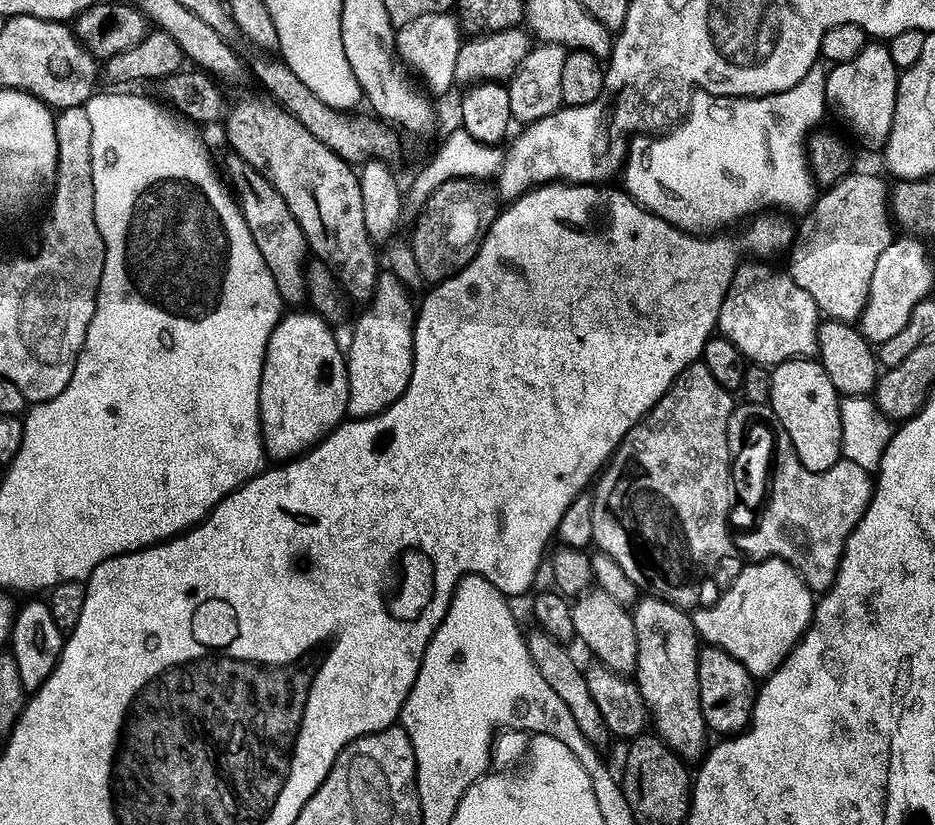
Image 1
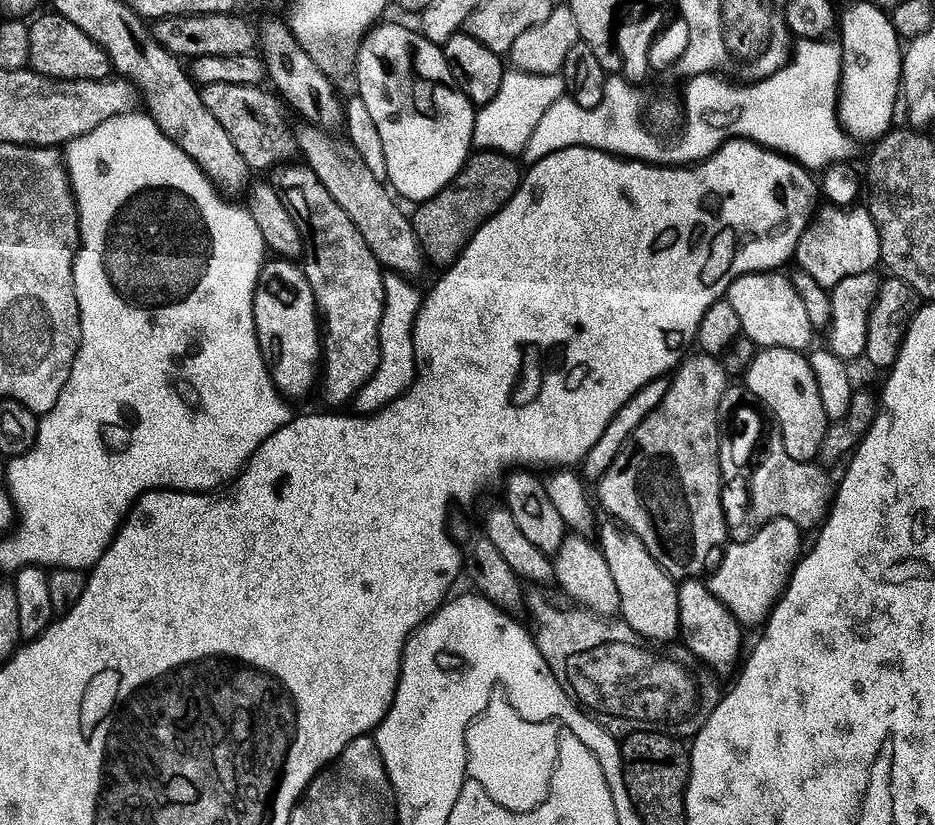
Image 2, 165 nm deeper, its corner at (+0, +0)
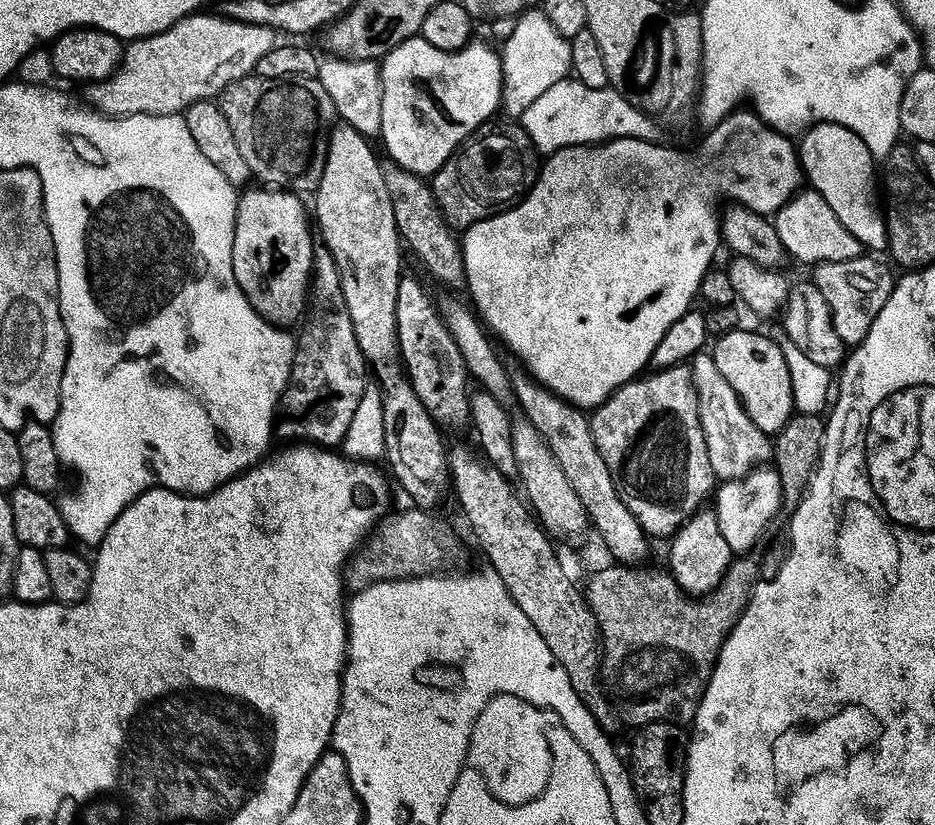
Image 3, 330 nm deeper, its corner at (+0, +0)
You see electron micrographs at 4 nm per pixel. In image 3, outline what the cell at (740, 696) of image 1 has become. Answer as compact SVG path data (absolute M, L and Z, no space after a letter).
M697 510L685 520L671 537L672 545L668 548L667 571L676 579L676 585L693 598L706 596L714 591L734 559L726 538L722 538L722 530L718 530L715 511L704 511Z

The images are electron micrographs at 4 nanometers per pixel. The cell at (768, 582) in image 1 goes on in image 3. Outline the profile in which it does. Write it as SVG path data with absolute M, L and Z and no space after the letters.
M757 466L747 475L728 478L721 488L719 485L714 492L715 500L714 511L718 530L722 530L722 538L726 538L733 554L748 554L753 551L751 548L755 546L760 531L775 518L780 503L785 503L786 497L775 467Z

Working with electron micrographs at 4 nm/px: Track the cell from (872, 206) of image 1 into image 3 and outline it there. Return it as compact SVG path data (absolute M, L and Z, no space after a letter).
M813 190L797 191L796 195L783 204L774 213L776 233L782 242L785 253L804 264L815 266L826 262L846 262L850 258L858 258L862 247L857 238L838 222L838 217L830 210L829 203L822 194Z

